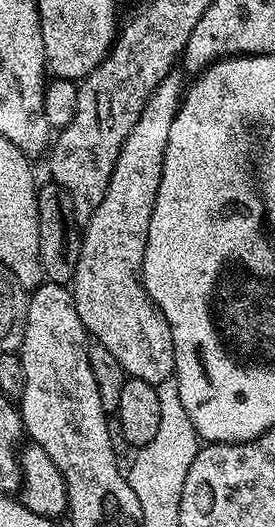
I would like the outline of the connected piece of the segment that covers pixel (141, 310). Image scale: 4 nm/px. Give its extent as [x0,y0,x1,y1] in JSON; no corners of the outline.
[71,73,183,385]

